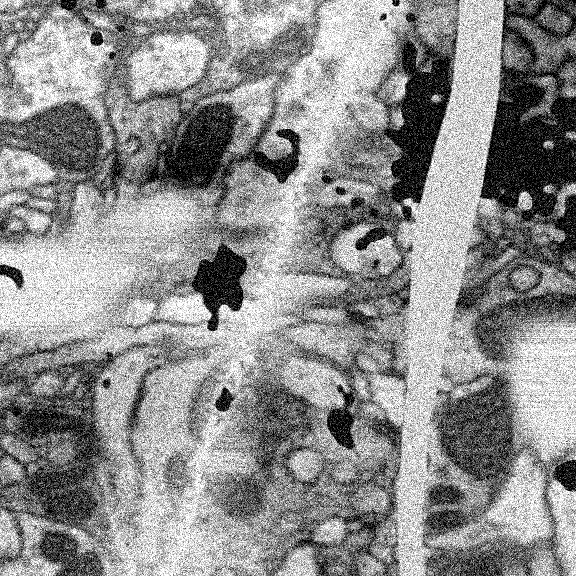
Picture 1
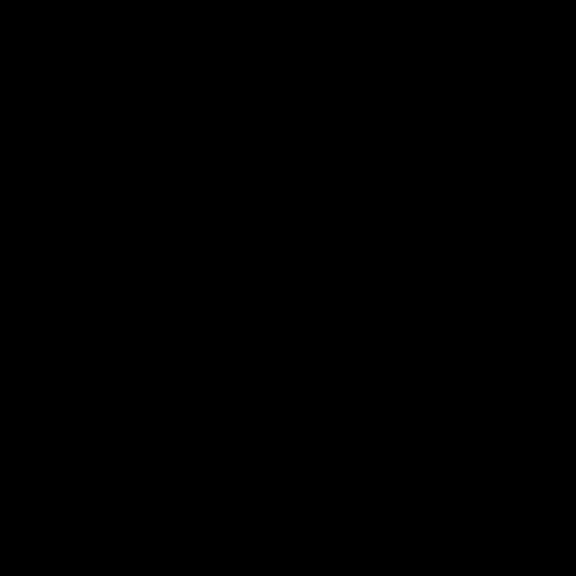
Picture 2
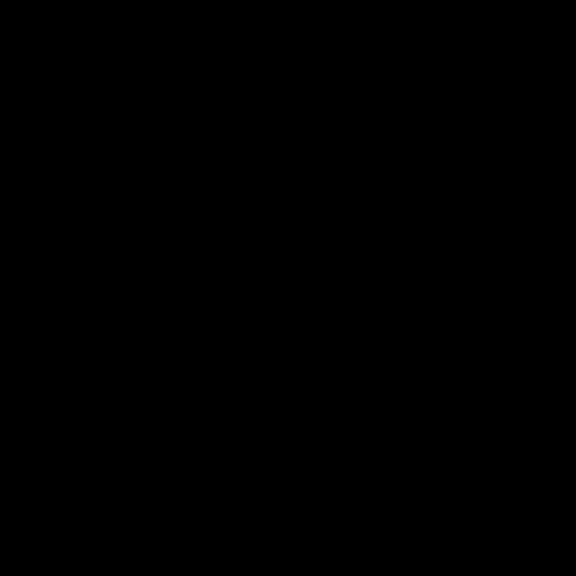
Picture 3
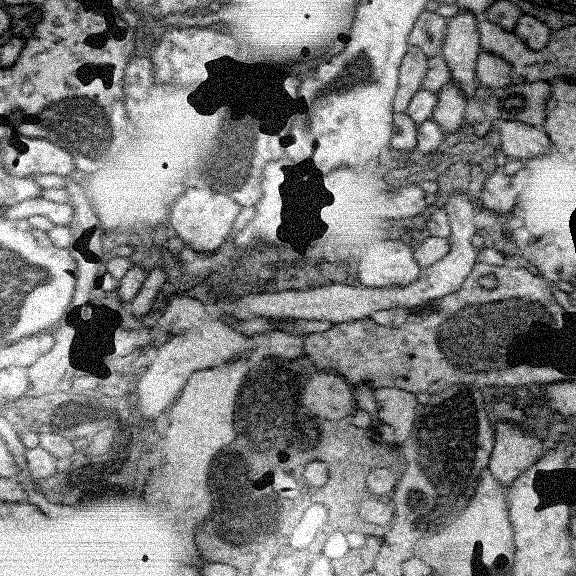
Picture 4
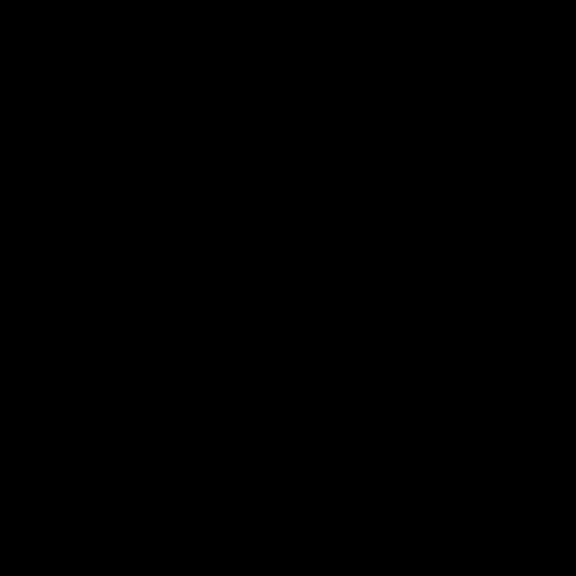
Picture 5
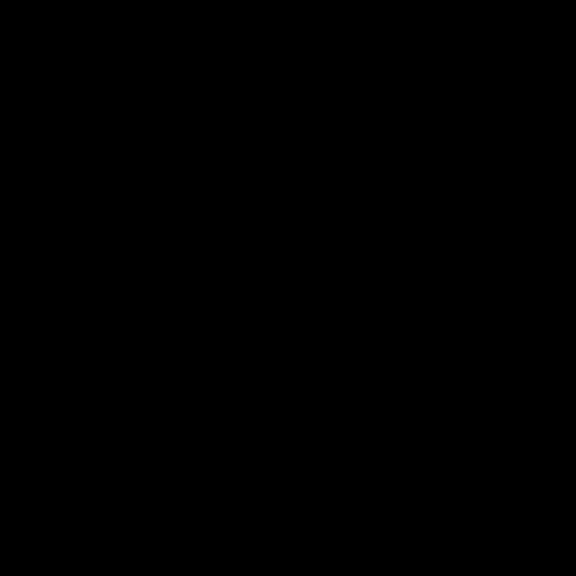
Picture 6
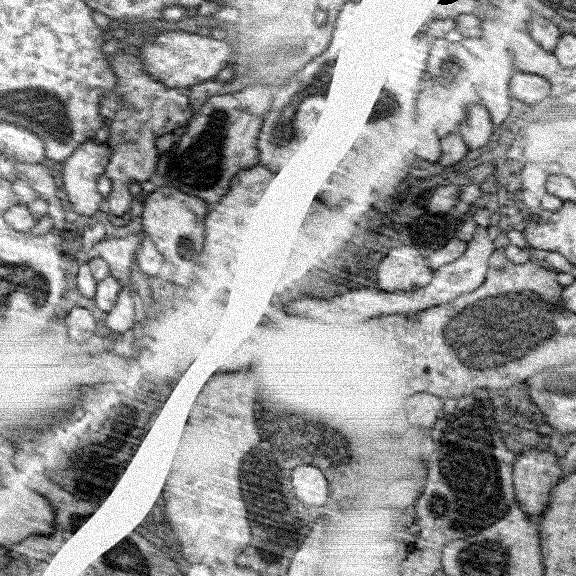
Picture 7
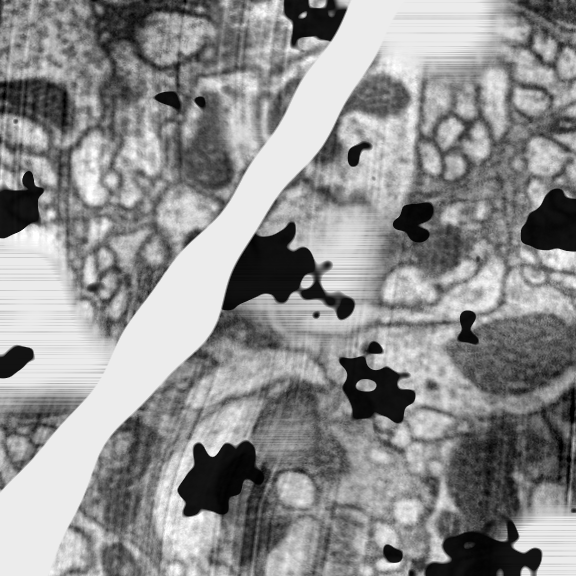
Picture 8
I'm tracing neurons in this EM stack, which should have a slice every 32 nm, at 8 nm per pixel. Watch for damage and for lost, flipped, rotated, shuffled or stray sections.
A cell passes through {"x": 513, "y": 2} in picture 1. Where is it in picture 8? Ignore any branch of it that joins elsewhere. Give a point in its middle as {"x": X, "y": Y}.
{"x": 547, "y": 49}

